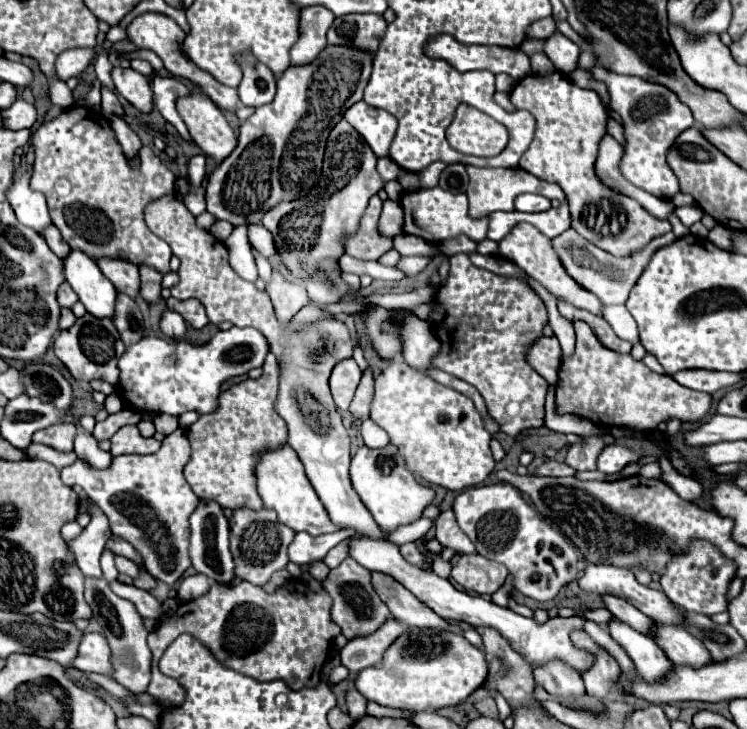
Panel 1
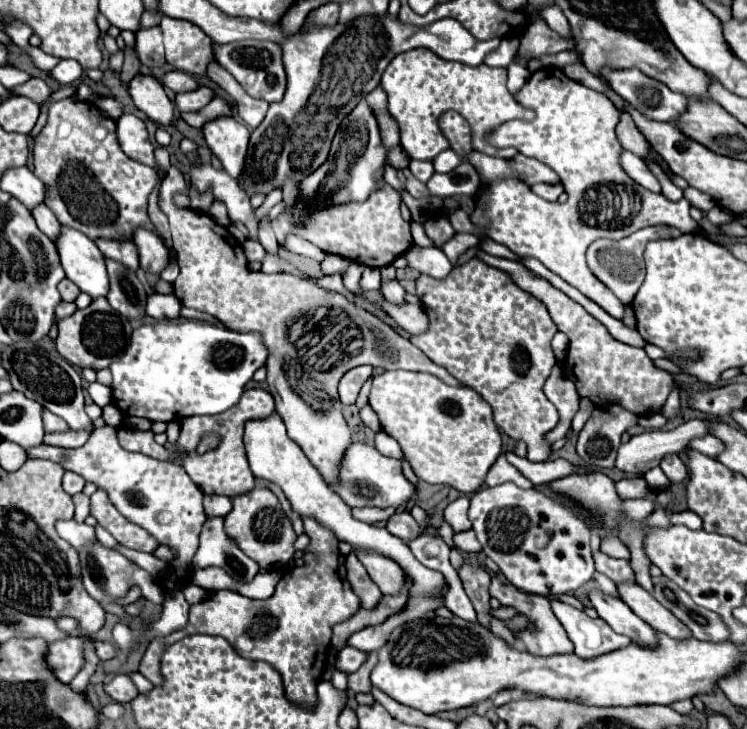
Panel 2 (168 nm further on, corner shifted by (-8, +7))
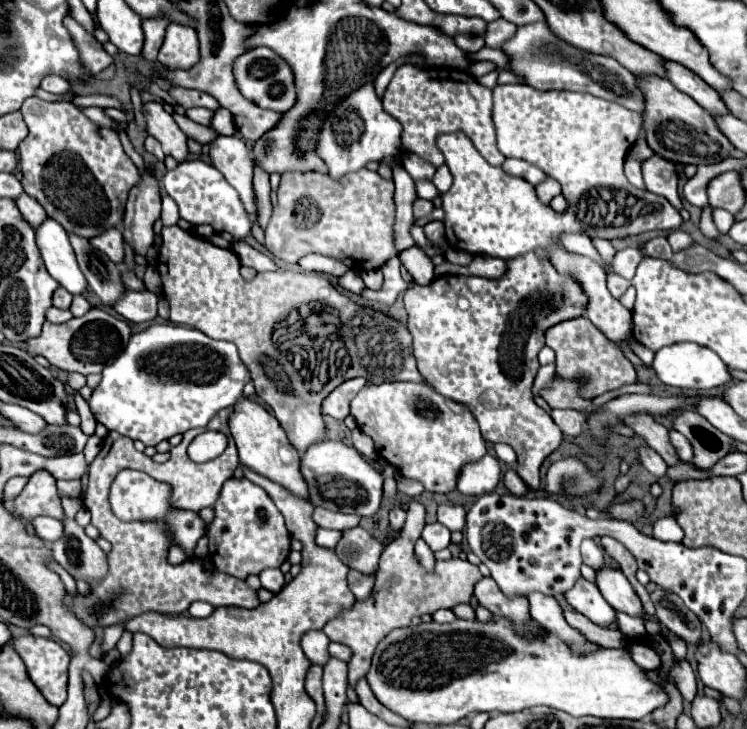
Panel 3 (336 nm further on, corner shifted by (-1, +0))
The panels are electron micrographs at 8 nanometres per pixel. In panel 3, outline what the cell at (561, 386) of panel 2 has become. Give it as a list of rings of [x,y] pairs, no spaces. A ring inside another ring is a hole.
[[[554,363],[540,367],[540,371],[536,375],[536,381],[534,381],[534,389],[532,389],[534,395],[540,395],[540,389],[544,389],[546,385],[550,385],[550,381],[554,379],[554,375],[556,375],[556,365]]]

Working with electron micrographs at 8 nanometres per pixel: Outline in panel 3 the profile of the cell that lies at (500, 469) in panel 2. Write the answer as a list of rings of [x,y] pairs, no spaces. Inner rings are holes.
[[[492,455],[480,457],[476,463],[462,467],[458,475],[458,491],[464,495],[492,493],[500,483],[500,465]]]

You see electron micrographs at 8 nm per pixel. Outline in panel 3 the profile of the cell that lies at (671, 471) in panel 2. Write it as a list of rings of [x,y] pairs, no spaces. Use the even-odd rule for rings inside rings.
[[[638,447],[636,455],[638,455],[640,465],[642,465],[646,471],[650,471],[654,477],[664,477],[664,475],[666,475],[668,465],[664,463],[664,459],[662,459],[654,449],[650,449],[650,447]]]

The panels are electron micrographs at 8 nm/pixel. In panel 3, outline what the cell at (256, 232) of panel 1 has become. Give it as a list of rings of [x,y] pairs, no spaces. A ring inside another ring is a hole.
[[[308,255],[308,257],[300,259],[300,267],[304,271],[316,271],[316,273],[326,273],[326,275],[334,275],[334,277],[340,277],[348,271],[348,267],[344,267],[344,263],[322,257],[322,255]]]

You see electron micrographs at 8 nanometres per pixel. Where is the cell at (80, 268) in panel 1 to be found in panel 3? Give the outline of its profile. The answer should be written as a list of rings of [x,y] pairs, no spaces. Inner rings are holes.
[[[48,217],[36,227],[36,243],[48,273],[72,295],[82,295],[88,289],[88,283],[76,263],[64,227]]]

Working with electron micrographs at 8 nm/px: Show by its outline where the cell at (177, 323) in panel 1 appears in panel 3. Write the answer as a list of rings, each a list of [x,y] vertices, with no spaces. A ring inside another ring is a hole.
[[[148,289],[126,291],[124,299],[120,299],[120,303],[116,303],[112,309],[130,323],[152,321],[158,315],[158,293]]]

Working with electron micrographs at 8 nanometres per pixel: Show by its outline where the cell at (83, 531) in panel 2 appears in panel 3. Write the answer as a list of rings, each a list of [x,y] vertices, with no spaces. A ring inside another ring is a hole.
[[[36,517],[36,519],[32,521],[32,525],[34,525],[36,533],[38,533],[44,541],[48,541],[48,543],[60,539],[60,535],[62,535],[62,523],[60,523],[58,519],[52,519],[52,517]]]

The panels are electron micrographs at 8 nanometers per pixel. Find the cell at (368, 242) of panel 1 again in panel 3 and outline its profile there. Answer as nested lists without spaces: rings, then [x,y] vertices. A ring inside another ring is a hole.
[[[360,169],[356,173],[344,175],[344,179],[332,179],[318,171],[286,171],[278,187],[278,203],[272,209],[272,217],[266,225],[266,249],[286,261],[298,263],[300,257],[310,253],[320,253],[344,261],[352,271],[362,273],[370,269],[380,269],[394,251],[394,181],[382,179],[376,171]]]

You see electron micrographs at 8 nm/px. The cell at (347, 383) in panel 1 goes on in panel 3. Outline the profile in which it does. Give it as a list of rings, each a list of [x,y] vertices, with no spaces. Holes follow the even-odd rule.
[[[356,377],[356,379],[348,379],[342,385],[338,385],[324,401],[322,401],[322,413],[330,415],[338,421],[346,419],[350,413],[350,401],[354,399],[354,395],[366,385],[366,379]]]

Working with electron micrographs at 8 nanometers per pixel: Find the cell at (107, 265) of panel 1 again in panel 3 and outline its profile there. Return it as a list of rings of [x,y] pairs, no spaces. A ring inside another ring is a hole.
[[[108,229],[108,231],[104,231],[104,235],[98,235],[90,243],[96,249],[104,251],[114,263],[122,263],[122,259],[124,259],[124,241],[122,241],[122,233],[118,229]]]

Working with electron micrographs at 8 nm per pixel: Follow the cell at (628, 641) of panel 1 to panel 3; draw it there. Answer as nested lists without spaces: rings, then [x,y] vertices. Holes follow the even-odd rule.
[[[580,577],[576,585],[564,593],[564,597],[578,613],[586,615],[600,627],[610,627],[616,623],[616,611],[604,601],[598,587],[584,577]]]

